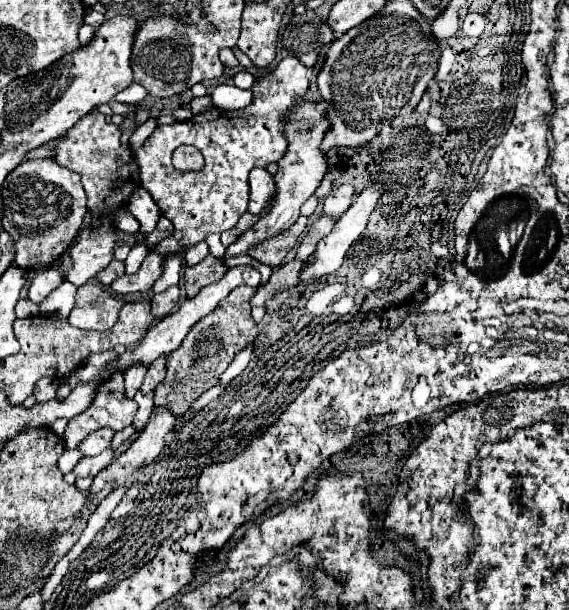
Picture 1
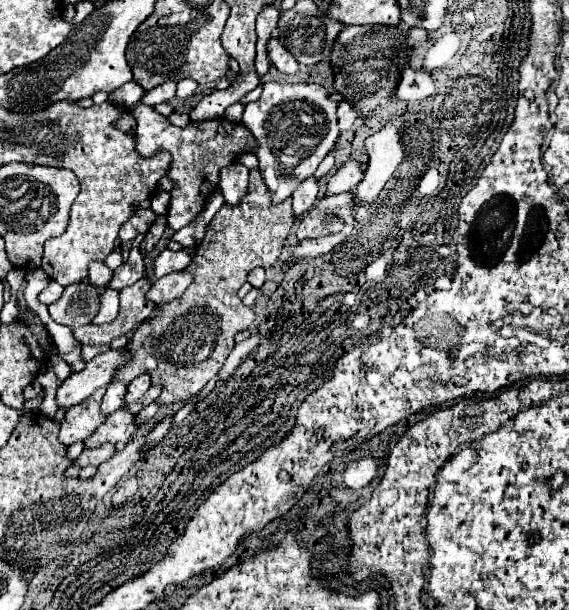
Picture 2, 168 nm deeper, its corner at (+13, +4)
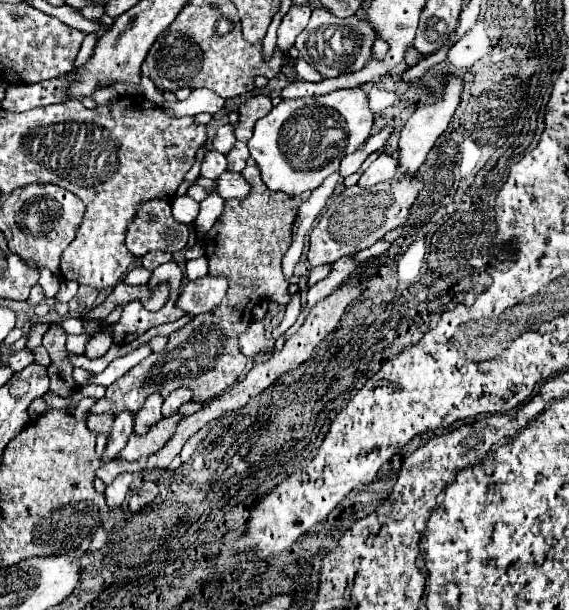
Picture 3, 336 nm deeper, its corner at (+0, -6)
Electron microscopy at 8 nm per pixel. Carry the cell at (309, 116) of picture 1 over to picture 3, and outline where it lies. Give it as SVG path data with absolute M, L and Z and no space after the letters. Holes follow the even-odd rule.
M362 88L334 90L324 96L308 96L308 98L294 98L294 100L286 98L278 106L274 106L268 116L256 122L254 136L248 140L248 148L250 148L250 156L260 166L264 184L270 190L300 194L306 190L316 190L330 174L338 172L340 160L346 154L356 152L366 142L372 124L374 124L374 114L368 106L368 96Z

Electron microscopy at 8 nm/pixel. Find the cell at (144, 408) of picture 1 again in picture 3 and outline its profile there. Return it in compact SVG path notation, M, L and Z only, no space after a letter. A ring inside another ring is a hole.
M178 388L174 390L166 400L164 400L164 406L162 406L162 414L164 416L170 416L172 412L176 412L182 404L190 402L192 400L192 390L190 388Z

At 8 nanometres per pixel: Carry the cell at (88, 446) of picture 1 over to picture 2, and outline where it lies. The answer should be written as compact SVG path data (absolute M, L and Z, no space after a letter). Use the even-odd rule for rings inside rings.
M119 408L85 440L85 448L97 448L105 442L111 442L115 446L125 446L133 430L135 430L135 416Z

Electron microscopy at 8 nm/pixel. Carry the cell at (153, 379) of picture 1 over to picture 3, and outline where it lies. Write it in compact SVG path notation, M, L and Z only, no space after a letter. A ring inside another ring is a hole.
M150 394L150 398L146 398L142 410L136 414L134 418L134 434L146 434L150 426L154 426L158 420L162 420L162 396L158 394Z

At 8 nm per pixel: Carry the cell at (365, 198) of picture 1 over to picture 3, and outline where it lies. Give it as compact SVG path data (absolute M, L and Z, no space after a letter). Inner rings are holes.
M450 76L446 80L446 88L444 88L444 94L442 94L442 100L436 102L436 104L430 104L430 106L422 106L422 108L416 108L416 112L412 114L412 118L404 124L402 132L400 132L400 150L398 150L398 160L402 162L402 168L406 168L410 174L414 174L422 162L426 160L428 152L432 150L432 146L436 144L436 136L442 136L444 130L448 128L448 124L452 122L452 116L462 100L462 84L464 80L460 76Z

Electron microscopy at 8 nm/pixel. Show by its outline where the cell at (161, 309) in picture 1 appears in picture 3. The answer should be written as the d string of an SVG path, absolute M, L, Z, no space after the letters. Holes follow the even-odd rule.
M204 276L200 280L188 282L178 298L178 306L186 310L186 314L198 316L210 312L214 306L222 302L228 290L228 280L224 276Z

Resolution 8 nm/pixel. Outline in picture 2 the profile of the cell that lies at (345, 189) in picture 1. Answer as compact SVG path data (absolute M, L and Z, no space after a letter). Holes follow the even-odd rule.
M355 160L349 164L343 164L327 182L327 192L325 196L335 196L341 192L353 192L353 188L361 182L363 176L363 166L359 166Z

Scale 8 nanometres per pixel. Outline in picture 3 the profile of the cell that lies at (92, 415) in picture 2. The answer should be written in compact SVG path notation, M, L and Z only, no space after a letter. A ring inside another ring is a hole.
M92 414L92 416L88 416L88 428L94 432L94 434L108 434L110 432L110 428L112 428L112 420L114 418L110 418L110 414Z

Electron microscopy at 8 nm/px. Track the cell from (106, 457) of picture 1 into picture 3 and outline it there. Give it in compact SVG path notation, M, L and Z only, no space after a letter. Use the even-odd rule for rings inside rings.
M142 456L140 460L136 462L128 462L128 460L122 460L122 458L116 458L114 462L104 462L98 470L96 470L96 478L100 478L106 486L112 484L112 480L122 474L122 472L142 472L146 468L146 456Z

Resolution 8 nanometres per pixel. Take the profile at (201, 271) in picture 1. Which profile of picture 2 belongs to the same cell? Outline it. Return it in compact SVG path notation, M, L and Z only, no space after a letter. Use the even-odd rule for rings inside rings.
M251 170L249 192L245 194L245 200L241 200L241 204L237 204L237 206L223 204L223 208L213 216L211 224L207 226L207 234L205 234L203 242L195 249L195 256L193 256L191 264L183 270L193 276L191 286L185 290L185 294L181 298L157 308L155 316L145 320L145 324L139 326L139 330L133 334L133 338L129 342L129 348L133 350L133 358L129 360L129 364L125 368L121 368L121 372L117 372L115 380L129 384L129 380L133 380L135 376L149 372L155 386L165 386L165 392L173 394L173 398L171 398L173 404L185 402L191 396L199 394L199 390L211 378L215 378L221 364L233 350L233 346L235 346L233 336L241 330L249 328L251 322L255 320L255 314L249 312L249 308L245 308L237 296L239 288L247 280L247 272L257 266L269 268L279 260L281 248L285 244L285 238L289 236L293 222L295 222L295 216L293 216L293 208L291 208L291 198L287 198L283 204L273 204L269 190L261 178L261 172Z

